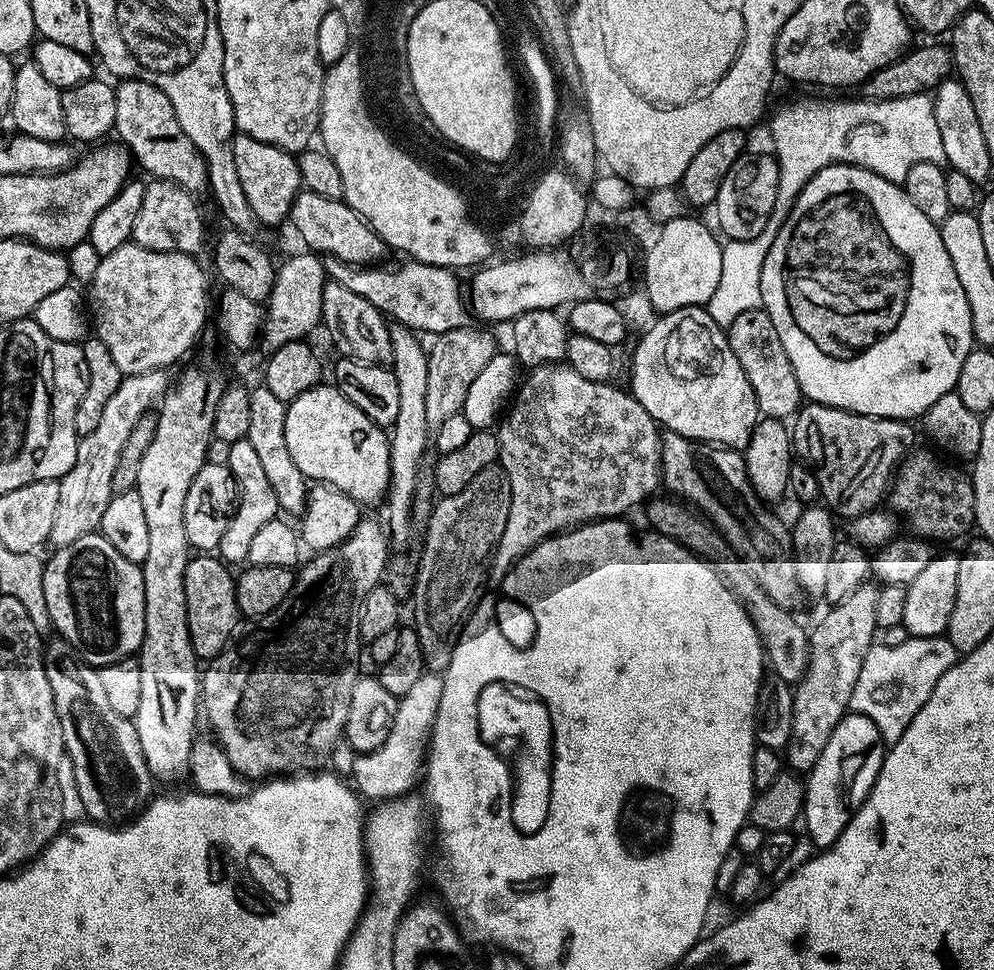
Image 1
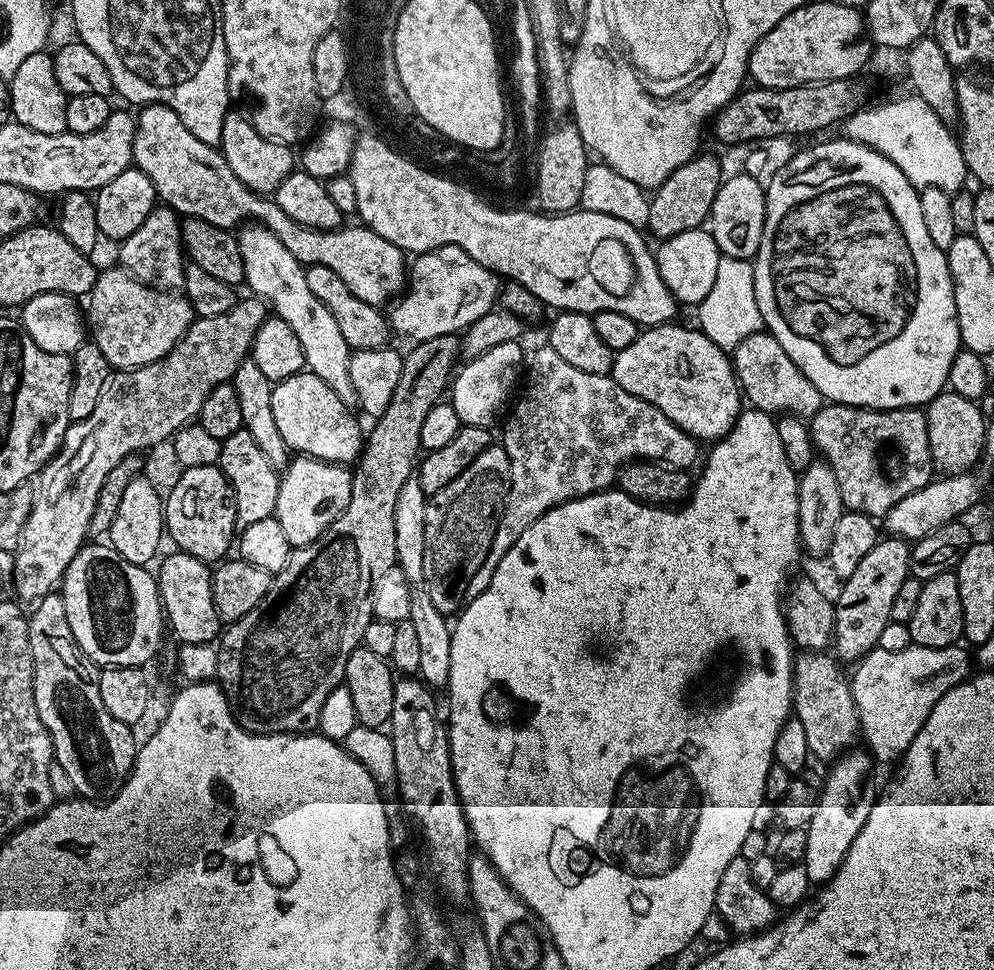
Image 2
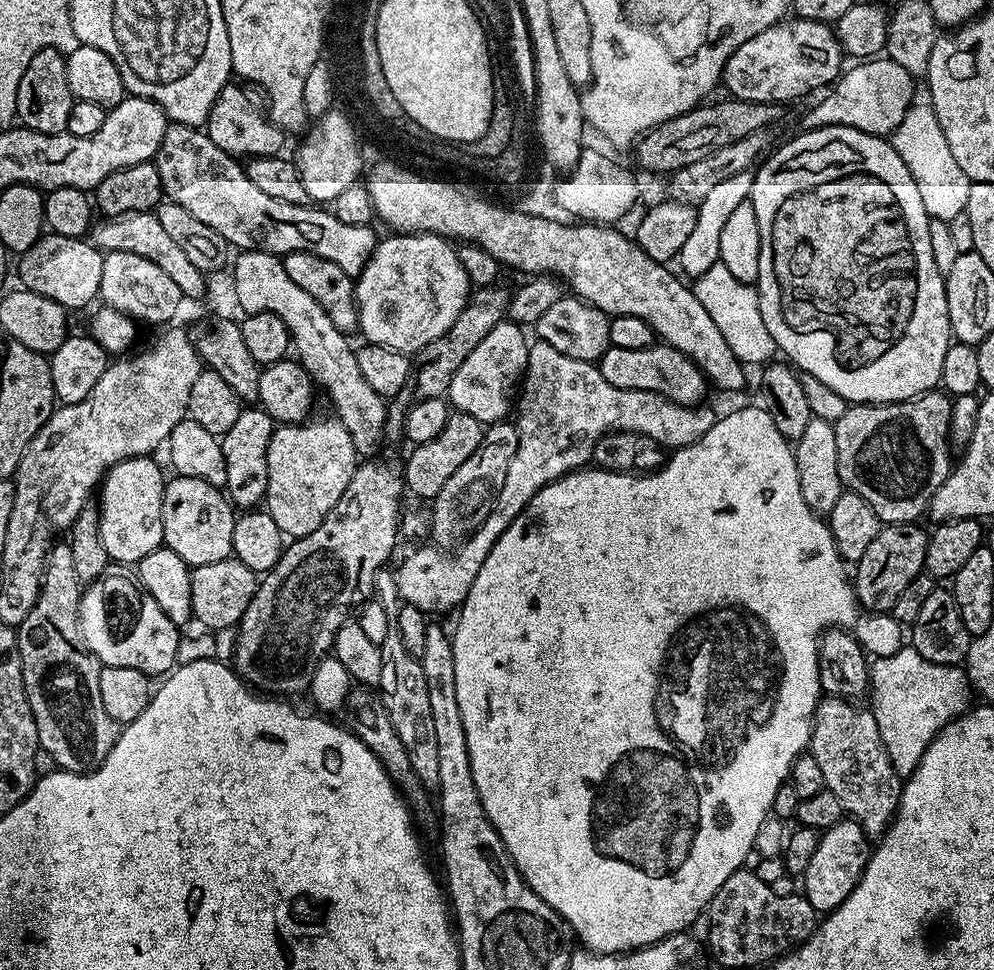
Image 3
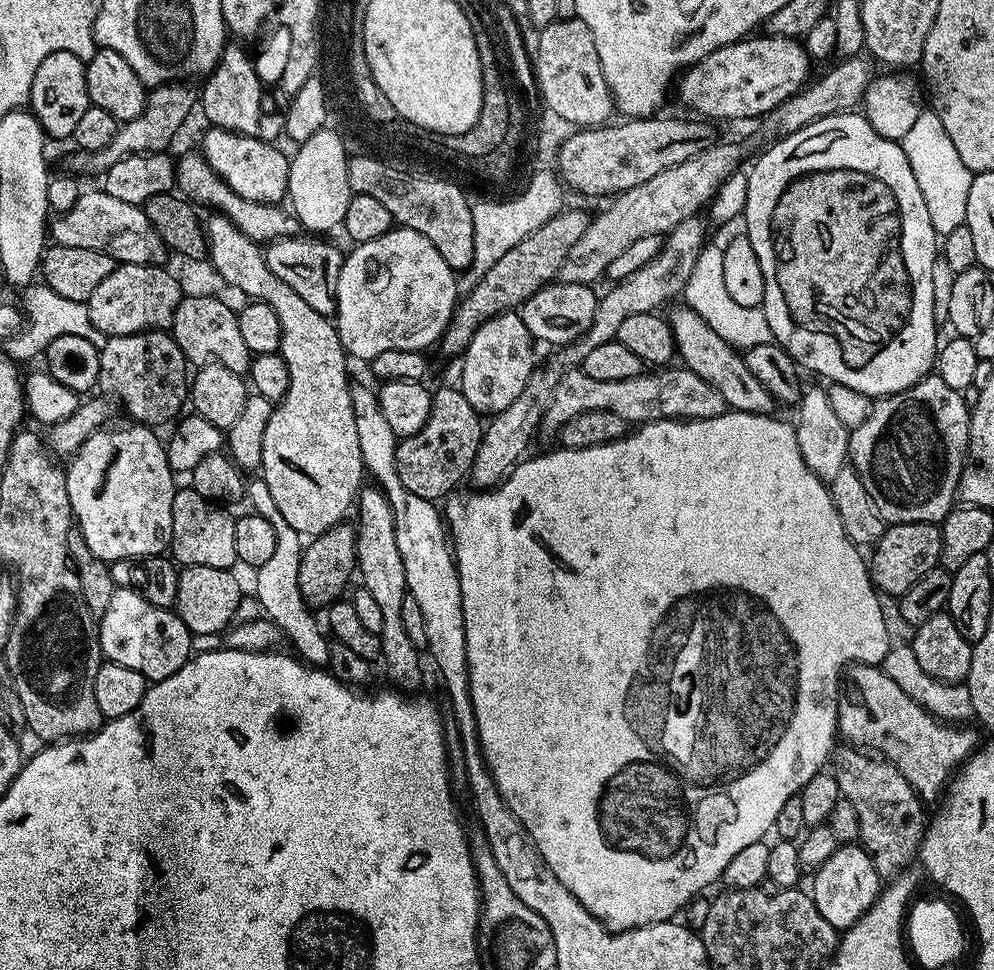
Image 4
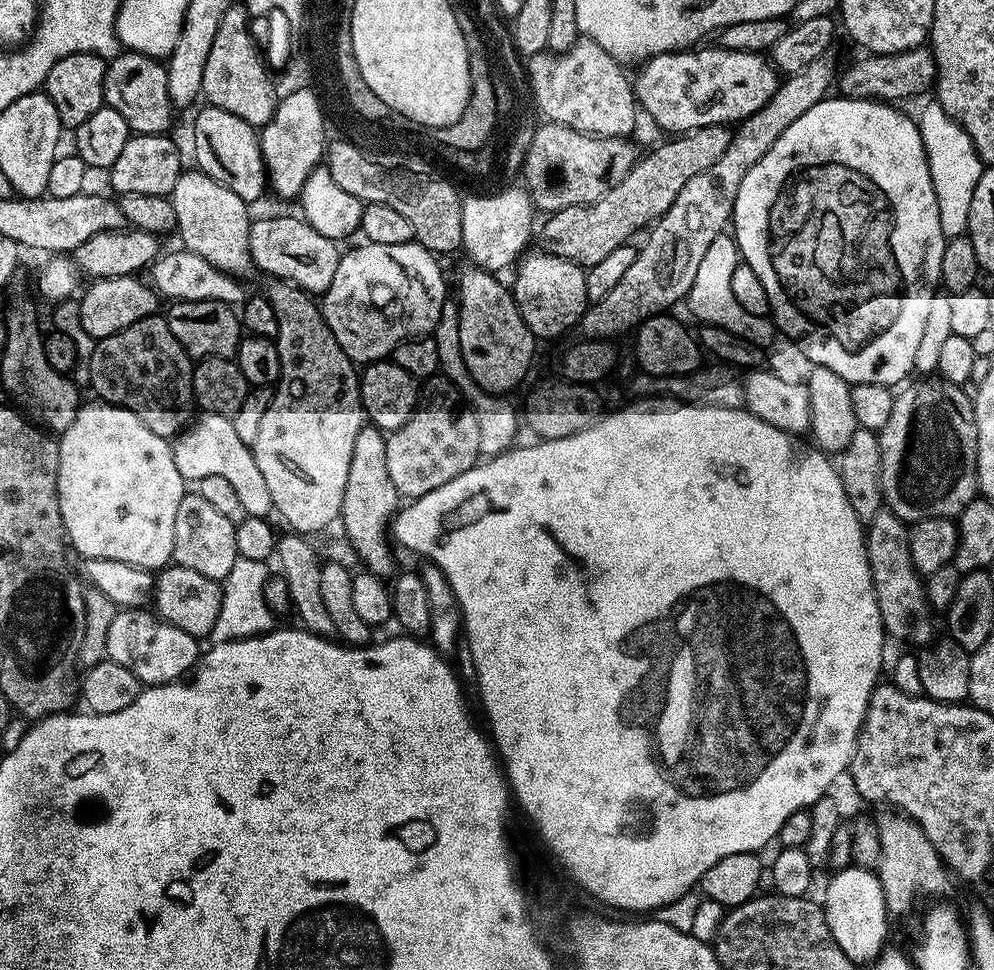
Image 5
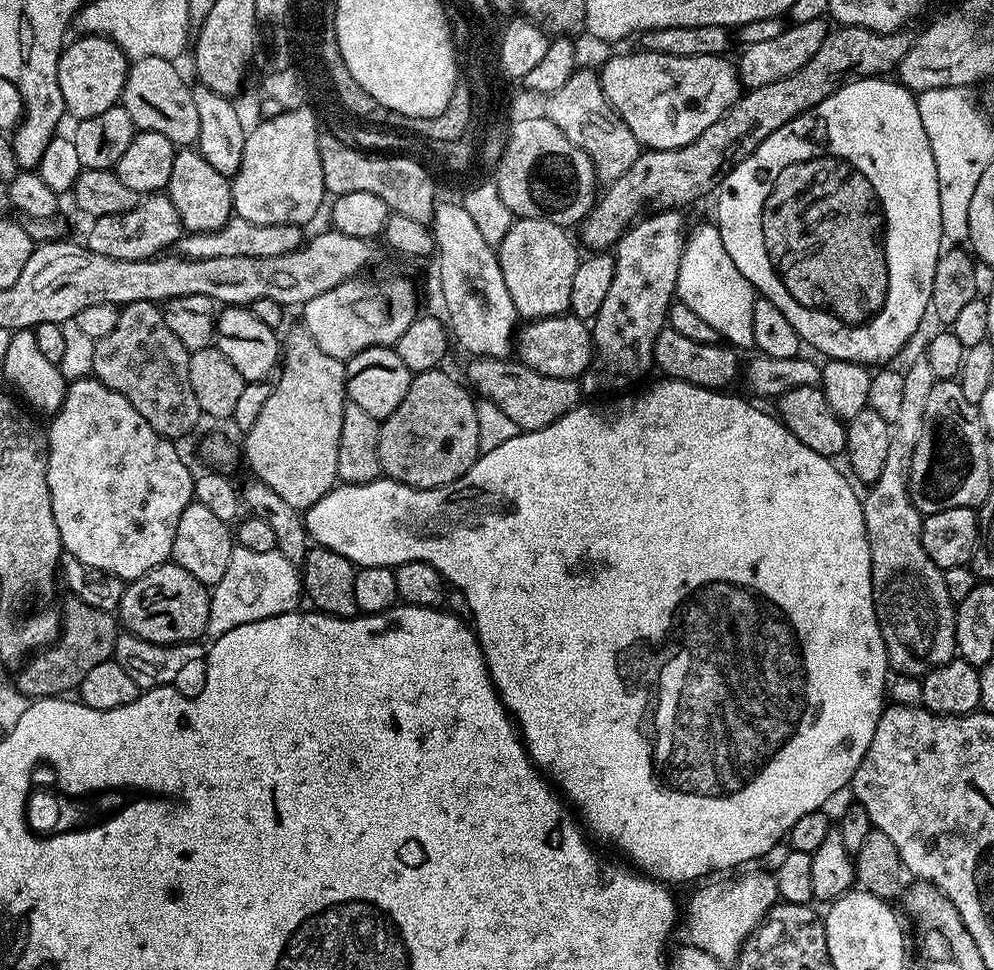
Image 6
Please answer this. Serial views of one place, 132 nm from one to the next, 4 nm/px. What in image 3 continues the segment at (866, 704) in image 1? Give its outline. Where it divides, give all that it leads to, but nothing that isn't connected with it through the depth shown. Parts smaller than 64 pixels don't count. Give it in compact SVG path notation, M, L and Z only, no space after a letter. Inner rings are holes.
M911 646L897 648L889 656L875 657L870 664L868 687L878 734L882 734L886 754L890 754L890 762L901 778L912 775L922 754L926 754L928 743L951 720L964 715L974 700L974 689L963 667L930 662Z

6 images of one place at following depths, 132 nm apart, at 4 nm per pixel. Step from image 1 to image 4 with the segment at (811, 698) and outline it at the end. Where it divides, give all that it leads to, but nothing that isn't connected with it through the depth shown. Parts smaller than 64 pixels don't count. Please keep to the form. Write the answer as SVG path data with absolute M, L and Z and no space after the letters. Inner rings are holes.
M906 522L887 525L882 538L871 549L872 583L885 597L899 598L903 592L910 590L910 586L914 586L914 582L918 582L918 578L922 578L922 574L926 574L926 570L939 565L941 550L940 524Z

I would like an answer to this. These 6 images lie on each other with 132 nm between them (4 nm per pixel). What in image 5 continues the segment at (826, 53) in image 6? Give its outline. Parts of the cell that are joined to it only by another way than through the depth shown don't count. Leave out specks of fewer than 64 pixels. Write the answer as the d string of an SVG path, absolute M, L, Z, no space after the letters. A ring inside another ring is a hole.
M711 124L705 128L696 128L693 132L677 135L675 138L669 139L672 140L669 144L660 144L653 152L648 152L645 156L643 153L630 170L630 174L626 174L626 178L622 178L622 182L618 182L618 186L606 190L606 194L602 194L602 198L598 198L593 204L566 206L562 210L551 213L545 219L548 221L545 222L544 229L541 232L539 229L538 232L538 240L540 236L541 242L544 243L541 244L543 251L566 258L570 262L579 264L585 270L598 266L598 262L602 262L602 258L608 257L613 250L618 250L618 246L629 243L635 232L643 233L649 226L661 220L666 214L666 210L670 210L670 206L674 206L674 198L678 198L678 194L682 194L682 186L686 186L686 182L690 182L690 178L694 178L694 174L702 174L702 170L714 166L714 162L718 162L718 158L722 158L722 154L726 154L726 146L730 146L732 134L731 127Z

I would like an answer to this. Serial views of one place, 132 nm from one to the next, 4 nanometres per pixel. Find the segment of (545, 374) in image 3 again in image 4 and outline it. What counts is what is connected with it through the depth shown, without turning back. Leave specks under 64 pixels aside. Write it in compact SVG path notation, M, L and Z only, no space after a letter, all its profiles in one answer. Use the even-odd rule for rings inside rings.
M664 366L659 370L645 370L634 378L618 378L618 382L602 382L590 378L582 370L569 370L558 382L544 414L543 427L558 430L570 418L586 410L614 410L633 425L649 424L651 420L705 420L718 418L729 411L726 398L698 378L694 370L683 366ZM677 367L677 368L676 368Z

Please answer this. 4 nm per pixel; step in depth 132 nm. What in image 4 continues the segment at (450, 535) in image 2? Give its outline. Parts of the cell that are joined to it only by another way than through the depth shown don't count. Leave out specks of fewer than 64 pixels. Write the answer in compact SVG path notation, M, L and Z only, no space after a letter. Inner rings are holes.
M699 215L691 216L686 222L678 222L671 232L664 236L664 244L660 253L654 257L642 270L634 270L626 279L611 285L605 296L601 295L596 302L594 322L586 334L579 336L574 342L563 345L552 356L552 360L537 363L530 374L530 382L526 382L526 390L506 406L506 410L495 413L492 421L487 421L484 437L478 446L478 454L474 454L474 462L470 473L470 480L473 480L480 490L487 490L501 484L505 478L512 473L512 469L525 459L528 447L532 444L532 435L541 431L544 423L544 414L550 406L550 398L558 386L558 382L564 373L573 366L583 365L586 354L590 350L602 346L602 342L610 342L616 339L618 326L630 314L646 314L663 309L667 300L672 300L683 293L686 282L690 278L690 270L694 270L694 262L698 262L698 254L704 249L708 228L700 221Z

